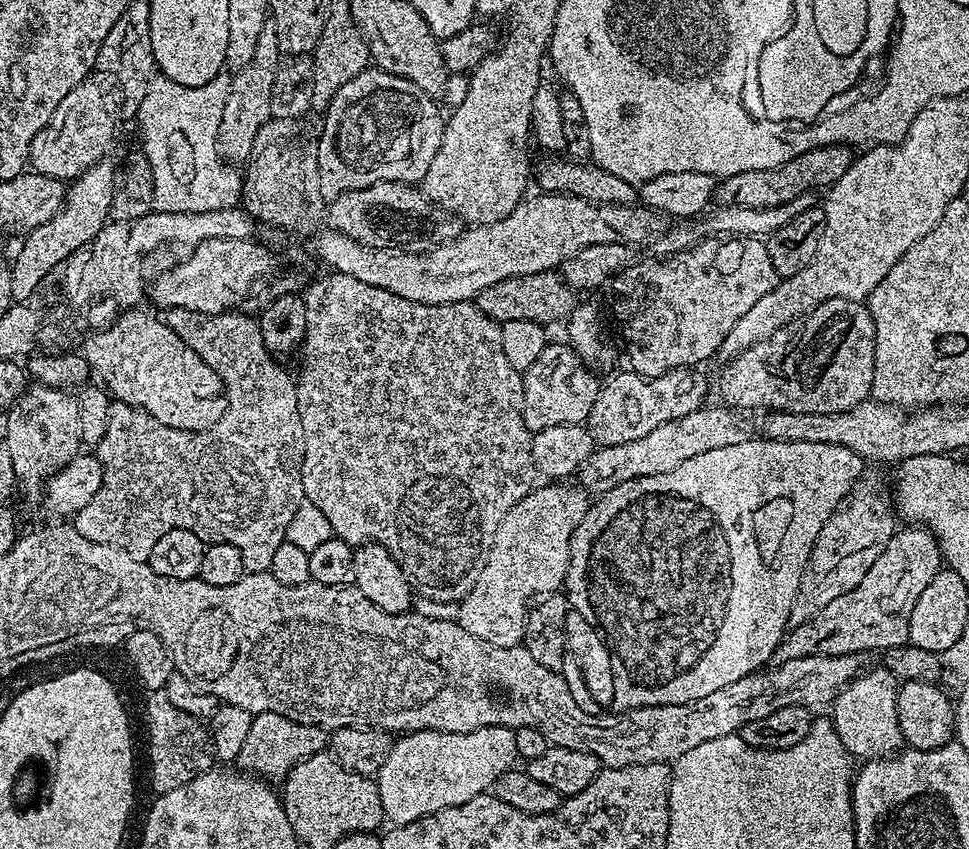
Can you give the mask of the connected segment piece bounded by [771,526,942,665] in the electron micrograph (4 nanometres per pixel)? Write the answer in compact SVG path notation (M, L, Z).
M924 526L901 527L886 542L886 550L878 554L874 566L866 570L862 582L854 590L846 590L834 598L814 618L795 625L772 655L773 665L789 662L792 658L814 655L854 655L903 648L908 644L908 619L914 610L914 602L922 590L930 586L930 578L938 574L942 557L938 542Z

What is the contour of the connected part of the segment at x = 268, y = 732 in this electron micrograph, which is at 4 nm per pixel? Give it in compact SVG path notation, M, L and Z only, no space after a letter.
M257 712L252 717L250 731L246 733L246 742L242 742L238 764L245 773L258 776L265 782L280 782L297 762L325 751L329 744L329 729L316 724L299 724L282 714Z

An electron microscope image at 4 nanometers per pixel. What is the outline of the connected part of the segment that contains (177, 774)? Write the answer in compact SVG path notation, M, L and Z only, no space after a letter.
M163 690L148 692L146 698L144 720L148 723L148 768L152 771L153 793L178 790L178 786L186 786L186 782L213 767L214 745L209 729L199 719L178 710Z

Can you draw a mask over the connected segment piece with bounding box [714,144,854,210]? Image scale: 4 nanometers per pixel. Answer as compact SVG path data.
M826 144L820 148L798 154L790 162L770 170L742 170L742 174L730 174L716 181L715 203L719 207L746 207L753 210L766 210L766 206L782 206L785 202L794 202L802 194L817 190L827 190L850 170L854 152L846 144Z

